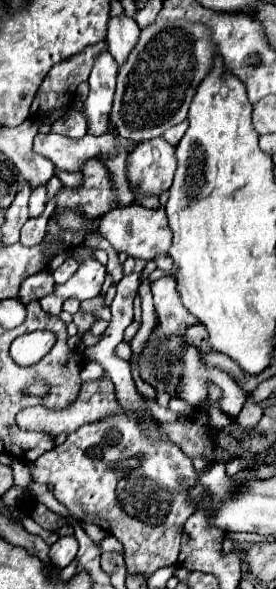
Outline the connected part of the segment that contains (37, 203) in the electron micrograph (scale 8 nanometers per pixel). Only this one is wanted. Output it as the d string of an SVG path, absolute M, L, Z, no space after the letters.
M44 184L44 186L38 186L30 196L30 216L32 218L36 218L44 212L46 200L48 200L48 192L46 192L46 184Z

